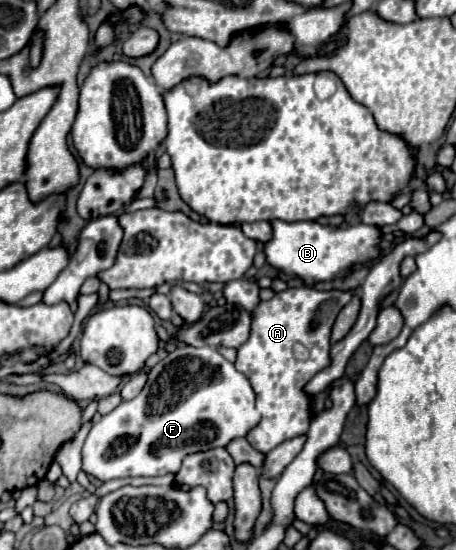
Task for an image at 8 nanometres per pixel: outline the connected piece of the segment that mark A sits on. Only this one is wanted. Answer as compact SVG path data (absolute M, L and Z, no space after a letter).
M299 287L299 289L287 289L281 293L275 293L273 299L261 301L255 315L253 315L253 325L251 325L251 337L237 349L237 361L235 367L241 371L249 381L251 387L257 395L257 409L261 413L261 421L257 427L253 427L247 435L249 443L259 449L261 453L269 453L275 449L279 443L285 439L303 435L309 427L311 421L311 399L303 393L303 385L321 369L329 365L329 335L331 335L331 325L337 317L337 313L357 295L359 289L349 289L349 291L319 291L313 287Z

